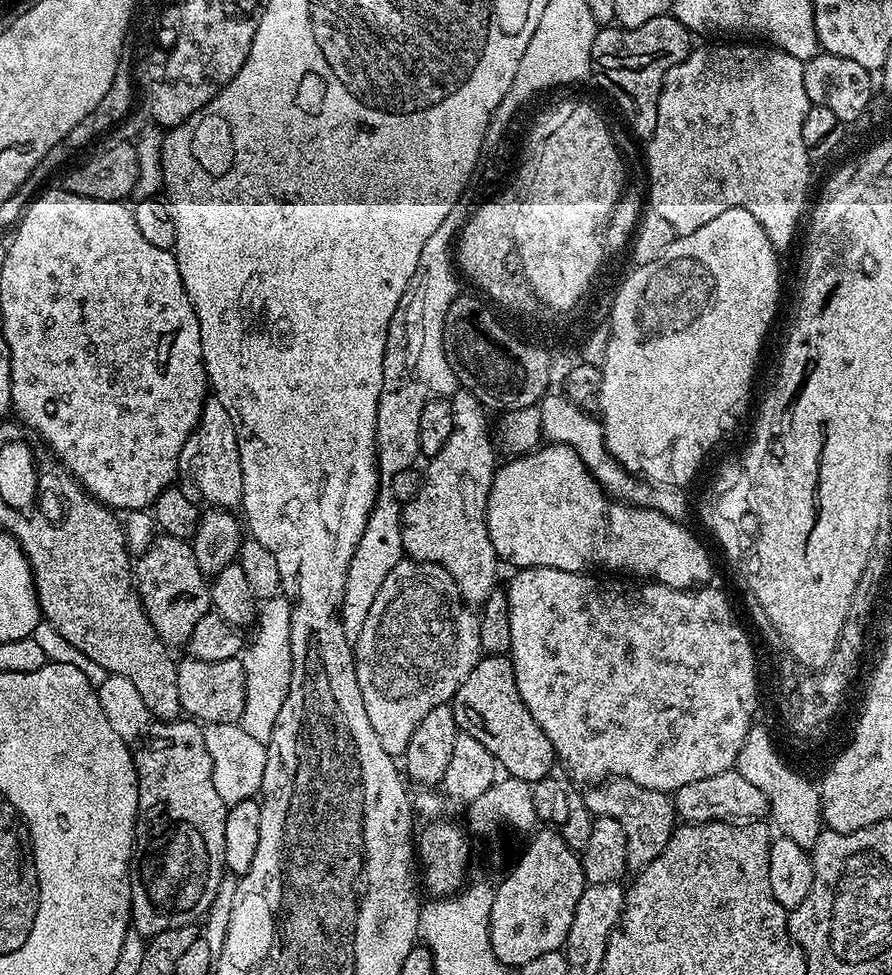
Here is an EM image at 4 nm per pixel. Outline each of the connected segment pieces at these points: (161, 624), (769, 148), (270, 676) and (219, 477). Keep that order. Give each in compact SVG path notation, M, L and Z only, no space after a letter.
M157 535L149 549L135 561L134 579L136 591L154 630L158 630L164 643L169 646L187 645L194 634L194 626L202 622L207 612L213 611L209 581L198 566L188 540Z
M732 42L736 44L712 44L709 48L693 47L681 64L675 64L666 74L658 98L658 122L654 134L647 137L648 144L648 200L651 211L658 213L676 231L677 236L694 234L698 226L706 226L713 218L718 218L726 210L745 208L758 218L766 238L777 250L788 248L796 236L796 227L800 224L800 215L804 212L804 203L808 200L808 160L810 153L802 142L802 122L806 122L809 102L806 98L806 86L802 83L804 61L786 54L781 48L765 46L760 42Z
M281 594L263 601L258 608L256 637L243 649L242 659L246 674L246 706L239 718L240 727L253 738L268 741L276 725L280 704L286 698L292 677L290 648L290 614L292 606L287 595Z
M214 398L205 400L202 406L200 422L196 426L194 433L194 448L200 451L200 465L196 468L196 484L200 487L200 492L214 508L226 508L229 510L239 509L242 505L242 462L238 454L238 434L234 430L234 418L230 418L230 413L226 411L226 406Z

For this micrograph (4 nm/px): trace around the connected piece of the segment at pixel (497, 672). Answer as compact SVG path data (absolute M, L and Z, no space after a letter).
M481 655L474 670L470 670L470 678L458 686L450 703L460 731L478 738L478 742L490 750L497 765L508 771L505 773L511 779L534 785L553 775L552 767L558 764L556 751L550 738L542 734L542 726L534 722L534 714L526 710L526 702L522 702L522 694L518 694L514 666L508 656Z

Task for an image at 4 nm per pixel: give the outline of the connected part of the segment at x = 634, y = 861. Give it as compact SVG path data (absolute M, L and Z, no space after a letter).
M609 778L583 793L585 806L593 817L605 816L614 818L614 822L622 825L626 833L626 862L628 872L638 874L662 850L666 850L666 842L670 842L672 832L678 826L678 817L673 797L666 792L646 790L646 786L638 786L638 782Z

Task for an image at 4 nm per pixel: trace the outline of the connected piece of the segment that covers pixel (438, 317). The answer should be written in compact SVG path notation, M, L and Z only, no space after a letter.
M456 204L454 210L446 214L446 222L442 222L442 226L430 234L430 239L422 249L422 258L418 258L418 270L414 270L414 278L406 294L402 294L402 302L398 302L398 310L394 310L388 327L382 394L378 398L376 423L378 467L384 483L381 483L376 505L372 508L366 530L358 542L358 550L354 550L354 558L350 558L350 570L344 587L344 628L352 638L362 630L362 622L366 622L370 605L378 590L382 590L386 574L390 574L390 570L394 570L394 566L405 559L400 525L402 504L396 501L388 480L406 471L420 456L418 417L422 415L422 406L426 406L426 402L435 396L451 397L458 388L456 375L444 353L444 319L448 307L456 300L452 295L455 289L450 267L450 244L458 240L456 224L461 224L470 215L470 208L466 204Z

